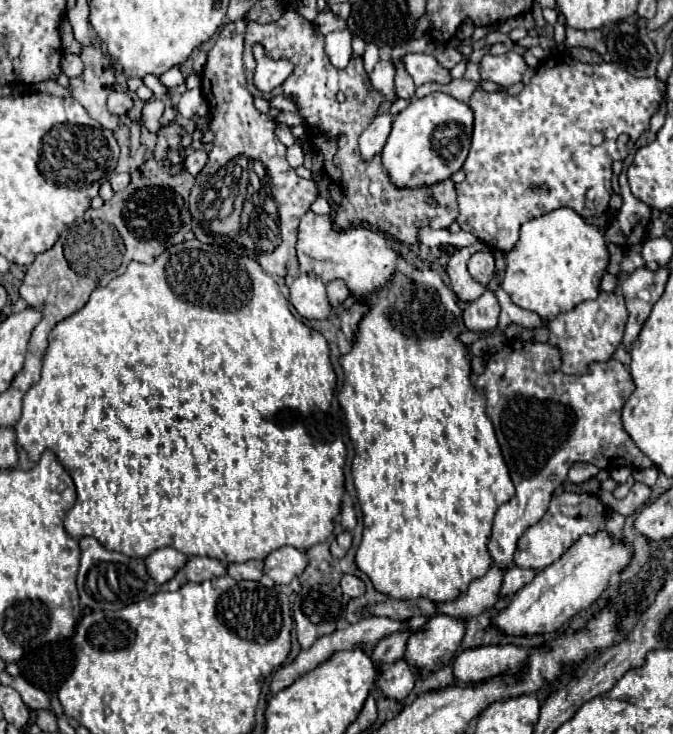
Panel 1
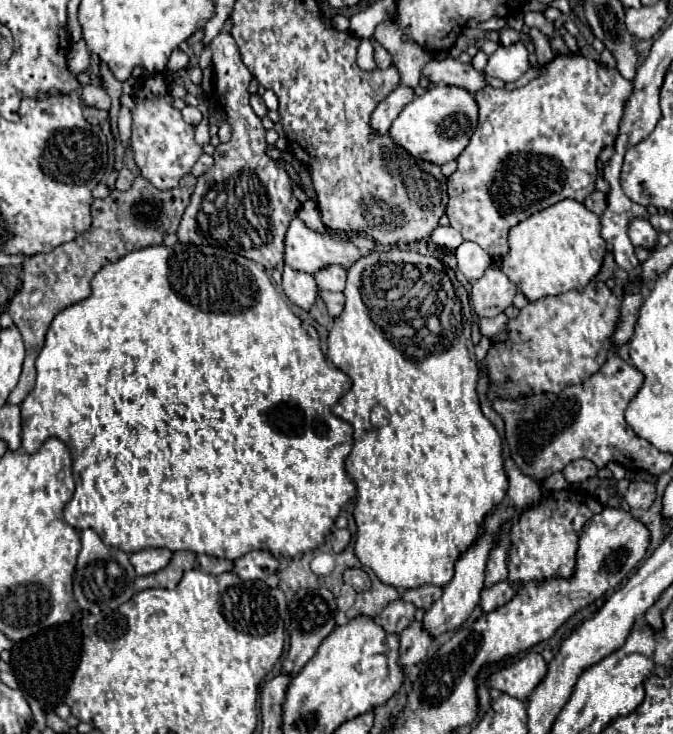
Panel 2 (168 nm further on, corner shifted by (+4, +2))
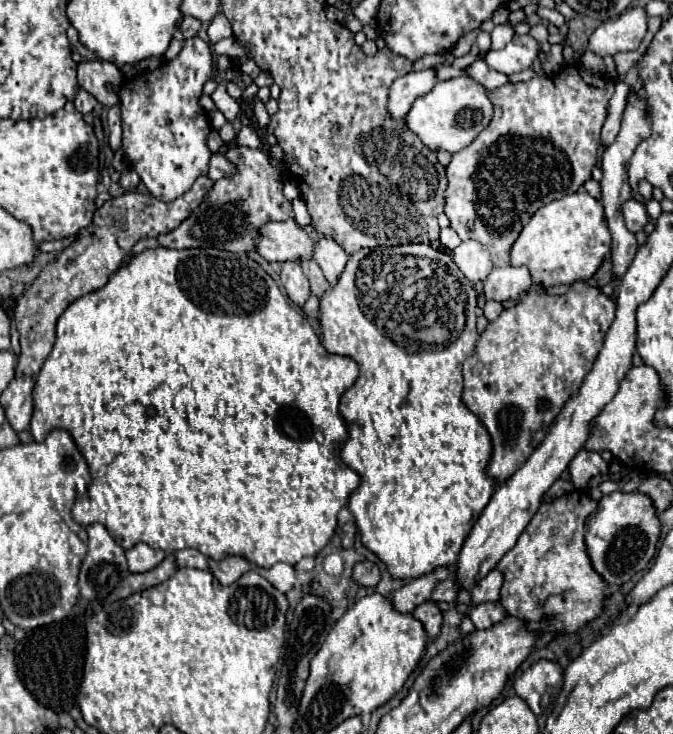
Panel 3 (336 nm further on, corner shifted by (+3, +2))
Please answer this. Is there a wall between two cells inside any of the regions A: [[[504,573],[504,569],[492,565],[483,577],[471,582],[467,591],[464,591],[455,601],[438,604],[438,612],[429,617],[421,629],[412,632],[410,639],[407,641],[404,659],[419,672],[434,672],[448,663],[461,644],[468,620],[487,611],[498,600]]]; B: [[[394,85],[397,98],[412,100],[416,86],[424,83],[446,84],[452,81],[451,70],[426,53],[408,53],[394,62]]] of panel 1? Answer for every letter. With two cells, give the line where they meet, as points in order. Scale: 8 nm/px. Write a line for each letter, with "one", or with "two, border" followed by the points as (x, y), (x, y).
A: two, border (438, 612), (453, 616), (467, 620)
B: two, border (402, 57), (405, 70), (415, 86)

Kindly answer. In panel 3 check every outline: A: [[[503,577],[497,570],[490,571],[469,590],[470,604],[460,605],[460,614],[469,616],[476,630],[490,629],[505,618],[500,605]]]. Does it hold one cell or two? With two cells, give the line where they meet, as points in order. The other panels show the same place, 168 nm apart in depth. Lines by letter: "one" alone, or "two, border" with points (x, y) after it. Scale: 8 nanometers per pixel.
A: two, border (498, 602), (489, 601), (468, 605)

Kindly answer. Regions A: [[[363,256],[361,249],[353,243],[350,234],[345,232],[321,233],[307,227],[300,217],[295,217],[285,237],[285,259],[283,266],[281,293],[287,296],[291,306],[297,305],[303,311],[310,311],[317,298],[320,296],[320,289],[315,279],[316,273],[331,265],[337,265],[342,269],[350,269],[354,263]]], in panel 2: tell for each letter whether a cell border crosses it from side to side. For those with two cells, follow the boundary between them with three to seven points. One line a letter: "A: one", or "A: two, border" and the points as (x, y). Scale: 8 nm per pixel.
A: two, border (284, 264), (288, 264), (296, 270), (302, 270), (314, 275)

